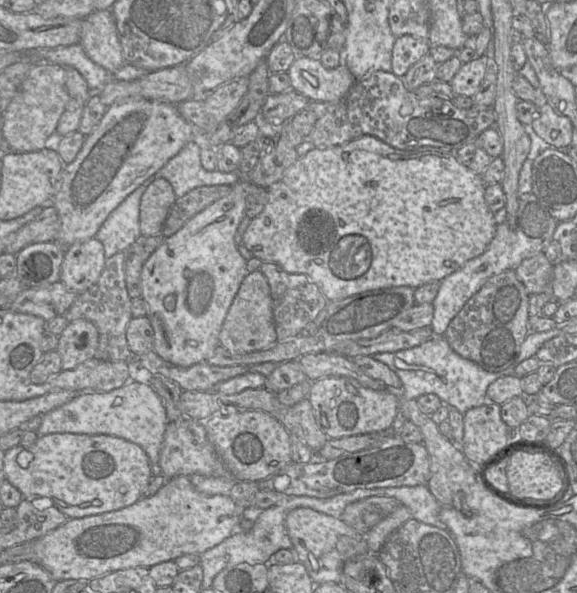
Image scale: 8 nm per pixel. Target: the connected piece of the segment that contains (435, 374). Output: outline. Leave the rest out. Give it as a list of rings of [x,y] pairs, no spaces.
[[[560,326],[547,332],[528,334],[515,361],[508,368],[495,373],[488,372],[475,362],[460,356],[452,349],[445,336],[433,336],[419,346],[397,352],[377,353],[372,357],[386,364],[399,376],[402,381],[402,397],[417,399],[425,394],[436,394],[445,405],[464,414],[469,409],[487,402],[487,388],[490,384],[500,378],[513,376],[515,368],[521,362],[534,357],[544,343],[560,335]]]

